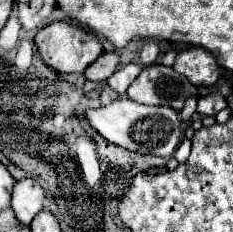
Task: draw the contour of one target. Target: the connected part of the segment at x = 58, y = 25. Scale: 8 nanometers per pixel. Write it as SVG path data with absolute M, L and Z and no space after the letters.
M55 21L37 31L35 45L43 63L57 73L83 73L103 53L93 33L67 21Z

